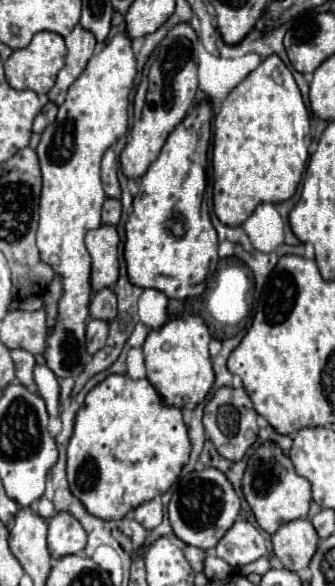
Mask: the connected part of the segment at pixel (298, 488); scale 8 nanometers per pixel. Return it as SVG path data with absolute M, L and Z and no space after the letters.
M267 440L257 450L253 450L247 460L247 470L243 476L243 496L249 502L259 526L265 532L275 534L281 524L307 516L311 506L311 484L295 472L293 462L283 454L283 450L275 442Z

